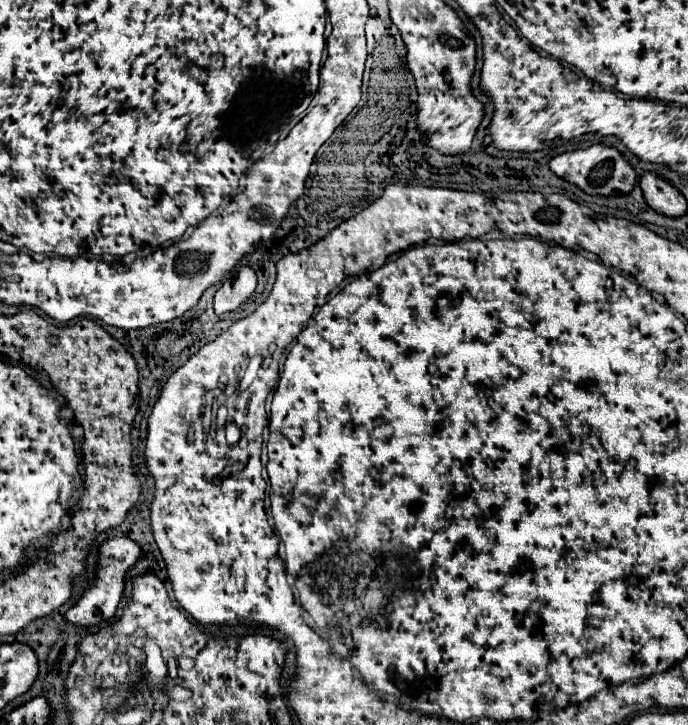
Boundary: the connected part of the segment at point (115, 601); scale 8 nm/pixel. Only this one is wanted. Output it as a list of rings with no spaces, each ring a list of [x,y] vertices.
[[[116,536],[106,540],[100,546],[100,562],[98,562],[98,576],[96,576],[96,586],[92,586],[90,590],[86,590],[82,594],[82,598],[76,602],[76,606],[72,606],[66,612],[66,620],[76,624],[76,626],[96,626],[104,620],[110,620],[116,614],[116,608],[122,600],[124,594],[124,578],[128,574],[128,570],[138,562],[138,558],[142,556],[140,546],[126,538],[126,536]]]

